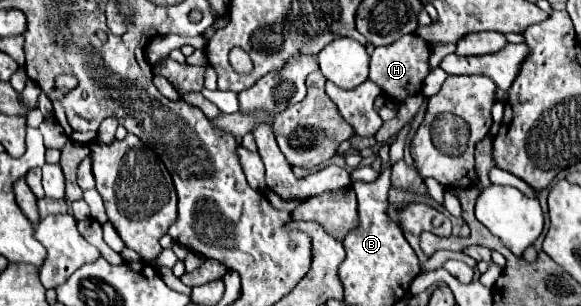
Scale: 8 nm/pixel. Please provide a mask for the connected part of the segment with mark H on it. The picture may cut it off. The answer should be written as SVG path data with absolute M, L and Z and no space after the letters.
M406 34L394 44L374 48L370 56L370 80L382 88L382 94L400 106L408 96L416 96L422 92L424 78L430 72L430 44L418 34Z

